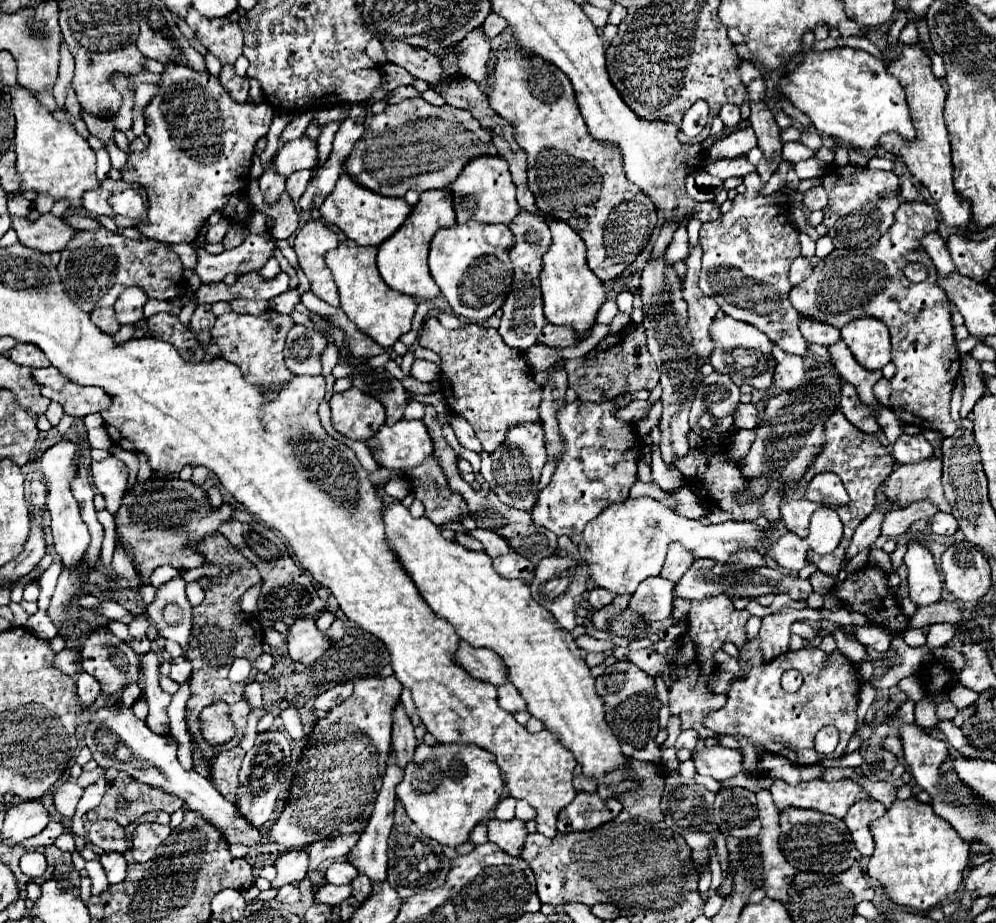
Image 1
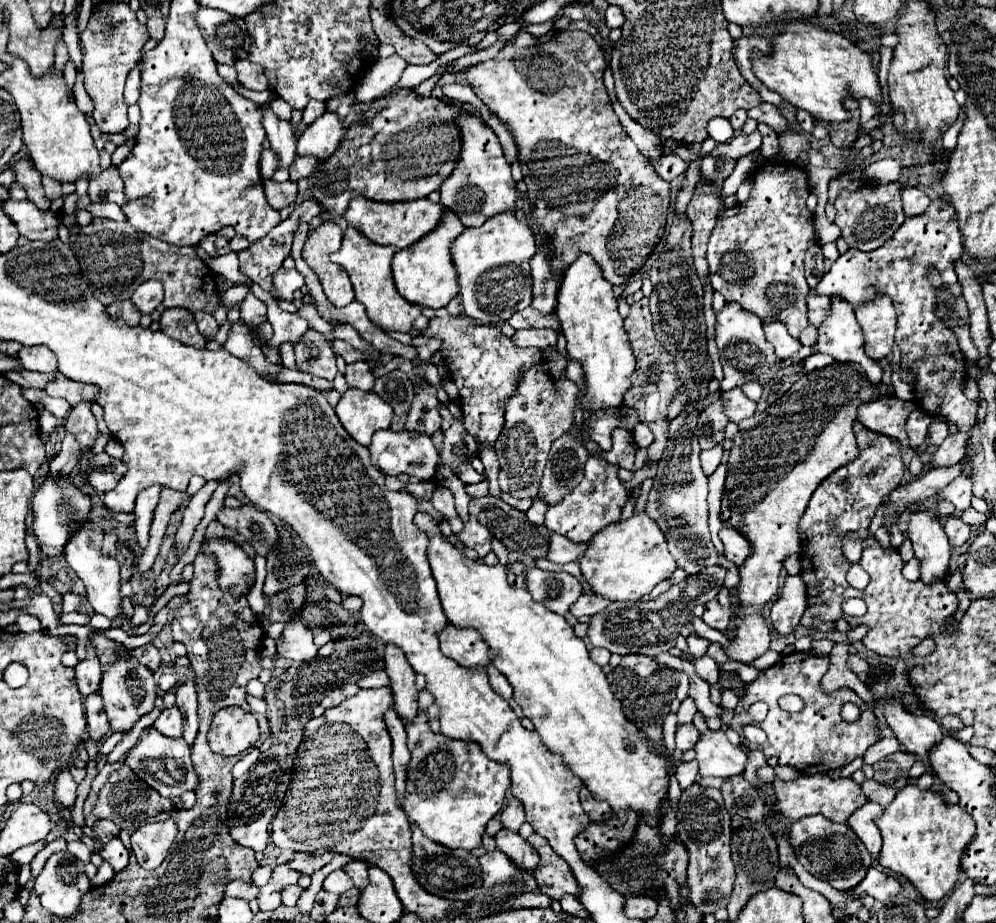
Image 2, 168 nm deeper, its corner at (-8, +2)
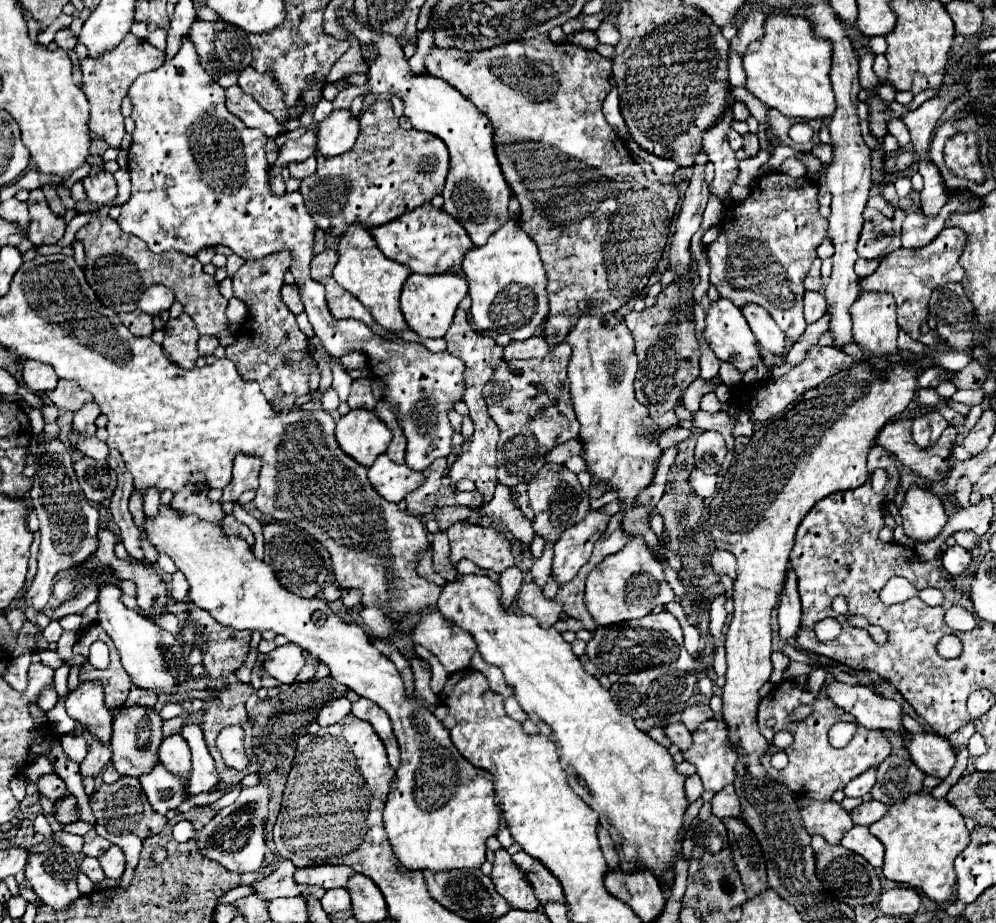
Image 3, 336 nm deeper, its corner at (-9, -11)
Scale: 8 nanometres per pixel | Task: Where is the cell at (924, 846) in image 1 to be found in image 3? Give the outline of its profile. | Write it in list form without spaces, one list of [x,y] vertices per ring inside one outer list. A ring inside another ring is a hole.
[[[910,794],[906,800],[890,806],[886,818],[874,822],[870,832],[886,848],[882,874],[888,880],[922,890],[936,904],[950,900],[956,884],[954,858],[970,844],[970,832],[962,814],[946,798],[936,800],[930,794]]]

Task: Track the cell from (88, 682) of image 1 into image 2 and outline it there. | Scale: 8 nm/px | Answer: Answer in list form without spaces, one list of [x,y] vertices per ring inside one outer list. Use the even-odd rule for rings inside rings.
[[[93,693],[85,699],[85,709],[87,709],[87,731],[91,741],[101,741],[109,733],[109,721],[103,711],[103,701],[99,693]]]

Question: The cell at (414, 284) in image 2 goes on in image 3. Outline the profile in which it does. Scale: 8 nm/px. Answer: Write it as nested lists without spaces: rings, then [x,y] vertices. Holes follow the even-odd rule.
[[[444,272],[444,274],[432,274],[432,276],[410,274],[402,288],[402,298],[400,298],[402,314],[408,326],[420,338],[442,338],[450,328],[454,312],[466,294],[468,294],[468,284],[462,272]]]

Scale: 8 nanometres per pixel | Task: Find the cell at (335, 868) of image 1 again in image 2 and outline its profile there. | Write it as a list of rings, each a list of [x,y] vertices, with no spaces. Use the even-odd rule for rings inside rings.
[[[333,871],[325,881],[323,881],[323,889],[325,891],[329,891],[329,893],[337,893],[337,895],[341,895],[341,893],[345,893],[345,891],[349,891],[353,887],[353,881],[349,879],[349,875],[345,873],[345,871]]]

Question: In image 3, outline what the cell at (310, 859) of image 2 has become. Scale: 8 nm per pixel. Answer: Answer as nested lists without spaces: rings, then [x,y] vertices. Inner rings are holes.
[[[284,860],[276,872],[266,876],[262,882],[254,882],[256,892],[266,896],[268,900],[274,900],[280,896],[298,896],[298,892],[302,892],[302,888],[294,880],[294,870],[296,870],[296,866],[288,860]]]

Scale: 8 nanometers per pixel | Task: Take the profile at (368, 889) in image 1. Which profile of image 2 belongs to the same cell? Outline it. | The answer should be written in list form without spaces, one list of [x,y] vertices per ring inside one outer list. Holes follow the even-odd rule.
[[[353,859],[353,861],[349,861],[349,863],[343,867],[343,871],[355,881],[355,887],[357,887],[359,891],[363,891],[363,889],[369,885],[369,881],[367,881],[367,863],[365,863],[365,861]]]

